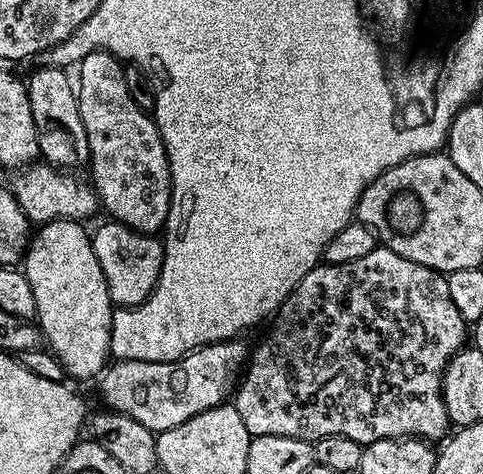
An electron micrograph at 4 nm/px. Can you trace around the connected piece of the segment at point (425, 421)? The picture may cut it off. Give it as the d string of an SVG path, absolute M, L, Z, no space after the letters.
M378 245L376 250L367 252L367 256L362 256L360 260L351 260L347 264L319 264L314 270L307 272L307 276L299 280L287 300L283 300L276 314L272 315L272 322L273 327L266 332L265 339L254 350L252 347L243 377L235 390L235 405L239 416L243 416L243 424L247 424L250 436L291 436L311 443L327 436L347 436L347 440L355 440L362 447L388 438L434 440L433 438L446 437L445 429L450 429L451 423L441 396L441 381L447 364L467 342L467 324L451 301L446 275L423 264L415 264L415 260L407 260L391 252L386 246Z

